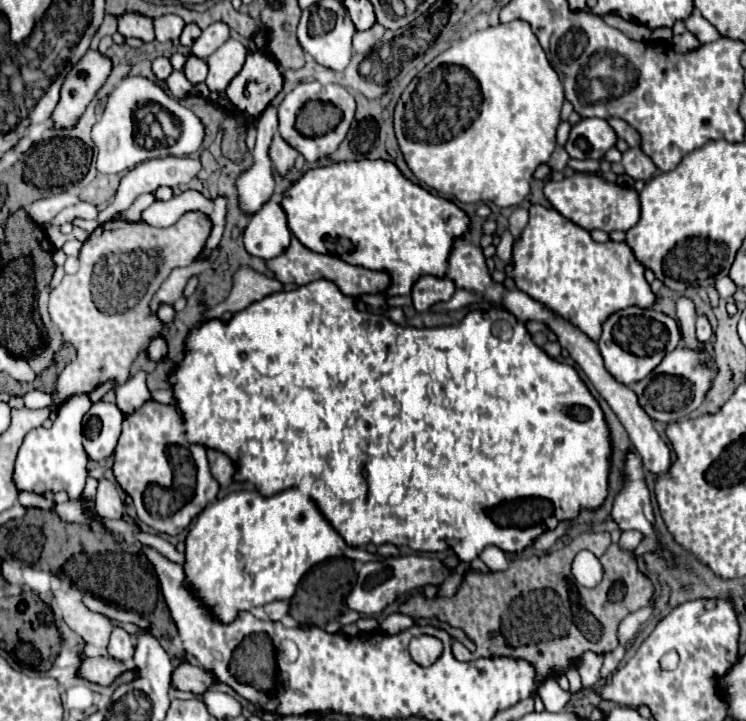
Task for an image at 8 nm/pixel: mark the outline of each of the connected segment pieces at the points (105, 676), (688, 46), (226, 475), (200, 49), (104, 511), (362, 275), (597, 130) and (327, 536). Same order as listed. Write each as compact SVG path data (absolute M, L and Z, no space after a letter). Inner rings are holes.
M80 656L80 668L78 676L100 684L100 686L112 686L118 676L122 676L128 670L128 666L120 660L114 660L110 656Z
M688 30L684 34L680 34L680 36L674 36L672 44L674 44L676 52L692 52L692 50L696 50L700 46L698 38L692 32L688 32Z
M208 450L208 464L210 464L210 472L216 478L216 482L220 484L220 488L228 488L234 476L234 464L228 460L228 456L224 456L222 452L216 450Z
M214 22L206 30L202 30L202 36L194 42L192 56L206 60L228 38L230 38L230 28L224 22Z
M106 478L100 480L98 484L98 492L96 492L96 510L102 518L122 518L124 516L124 504L122 498L116 490L116 486L112 482L108 482Z
M292 238L290 242L290 248L280 254L276 260L268 260L268 268L274 272L274 276L282 282L282 284L296 284L296 286L302 286L302 284L308 284L312 280L330 280L334 282L344 294L348 296L362 296L362 294L380 294L380 292L386 292L388 286L390 286L390 276L388 272L372 272L372 270L366 270L366 268L360 268L360 266L352 266L352 264L346 264L344 260L336 258L336 256L328 256L328 254L316 254L308 248L304 248L296 238Z
M584 118L572 130L566 142L570 158L578 160L600 160L606 150L616 146L618 136L612 126L602 118Z
M290 488L268 498L258 494L256 490L236 492L208 504L200 512L200 516L196 518L194 526L186 536L184 556L186 560L182 568L184 568L186 588L192 592L196 600L204 604L206 612L222 624L234 622L240 610L250 610L252 606L264 606L274 600L290 600L296 592L300 578L318 562L341 556L362 562L385 560L377 554L368 554L362 548L348 546L342 540L342 536L320 514L318 506L298 488Z

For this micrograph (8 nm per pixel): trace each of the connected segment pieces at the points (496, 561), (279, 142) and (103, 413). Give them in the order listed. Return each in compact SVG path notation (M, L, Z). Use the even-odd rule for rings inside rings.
M488 546L482 550L480 560L490 568L490 570L506 570L508 568L508 560L506 554L498 548L498 546Z
M276 132L276 140L272 140L270 156L272 156L274 168L276 168L280 174L286 174L286 172L294 166L294 160L296 160L298 152Z
M96 402L84 416L84 450L90 460L108 458L120 438L124 414L110 402Z

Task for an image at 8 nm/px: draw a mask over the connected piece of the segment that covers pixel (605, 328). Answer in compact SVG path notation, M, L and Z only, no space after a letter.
M626 308L616 314L612 314L602 324L602 336L598 340L600 354L604 358L604 364L608 372L620 382L620 384L632 384L648 376L664 358L664 354L672 352L680 342L680 330L674 318L656 312L652 308Z

